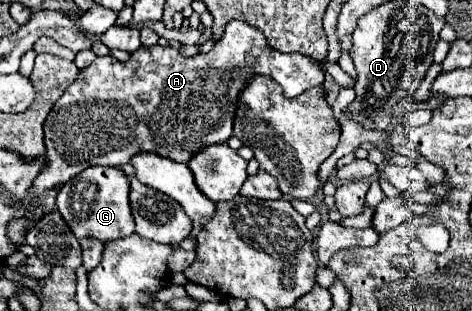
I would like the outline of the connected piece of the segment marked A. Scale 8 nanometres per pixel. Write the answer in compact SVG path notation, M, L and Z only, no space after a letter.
M230 21L226 25L224 37L214 43L212 51L206 55L182 57L172 47L142 45L140 51L130 53L128 61L116 61L110 55L96 57L78 73L76 81L66 87L64 95L54 103L46 117L44 145L48 163L36 177L36 183L28 194L36 197L46 189L61 188L74 175L92 165L118 167L122 163L130 163L130 157L140 151L150 151L170 157L178 163L188 163L188 159L202 147L222 141L226 143L232 135L236 99L252 75L270 75L276 83L282 85L286 97L298 97L300 93L324 81L324 71L316 61L304 57L302 53L280 53L270 49L264 35L242 21Z

